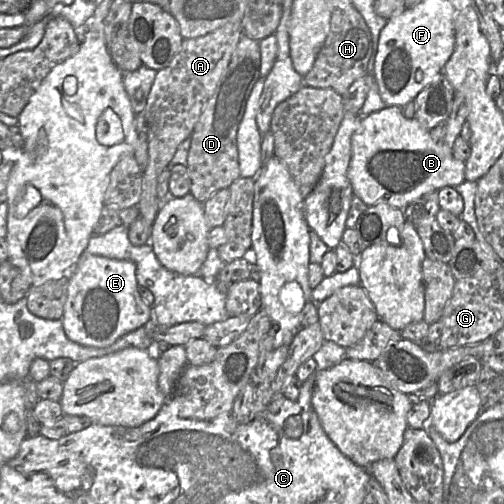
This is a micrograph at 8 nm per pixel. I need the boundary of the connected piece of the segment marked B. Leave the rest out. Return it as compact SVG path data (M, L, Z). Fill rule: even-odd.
M386 106L384 109L361 116L360 125L351 139L352 155L348 167L348 178L354 195L358 196L368 207L377 203L387 203L404 210L419 197L440 189L455 187L465 181L465 162L456 159L452 149L444 142L435 142L430 131L416 119L404 117L401 107Z

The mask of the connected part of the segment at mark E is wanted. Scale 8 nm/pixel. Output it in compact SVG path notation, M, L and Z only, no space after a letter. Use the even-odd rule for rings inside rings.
M84 252L68 280L61 318L66 336L83 346L103 348L143 326L153 317L153 312L142 300L139 288L133 262Z

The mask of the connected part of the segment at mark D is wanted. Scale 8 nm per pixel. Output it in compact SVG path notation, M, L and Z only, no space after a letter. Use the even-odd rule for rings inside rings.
M243 34L226 73L208 100L190 138L187 169L191 178L190 194L205 203L217 191L229 188L240 177L237 133L255 83L261 78L260 40Z

